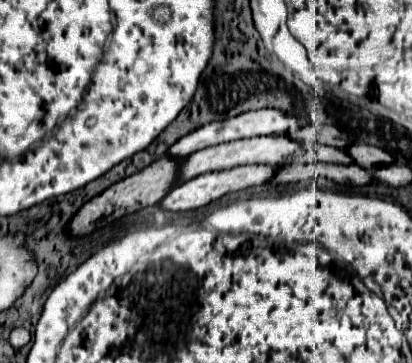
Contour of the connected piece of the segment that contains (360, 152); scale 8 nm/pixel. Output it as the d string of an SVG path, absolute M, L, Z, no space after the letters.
M354 144L348 148L348 154L354 158L354 162L366 170L374 170L380 166L394 164L394 156L390 156L386 150L378 146L368 146L368 144Z

